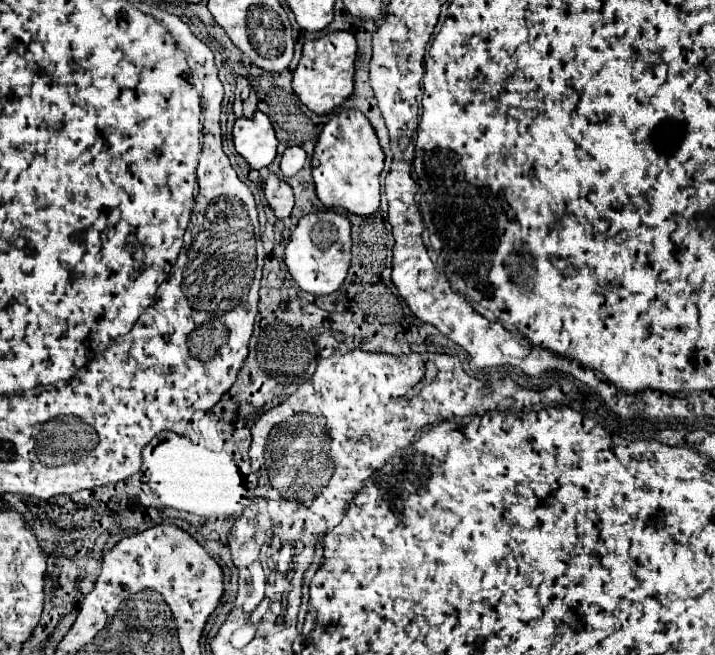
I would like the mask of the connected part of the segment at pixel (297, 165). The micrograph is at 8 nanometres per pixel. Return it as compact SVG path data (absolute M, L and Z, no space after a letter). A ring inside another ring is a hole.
M291 146L281 156L281 172L283 176L295 176L305 164L305 150L299 146Z

